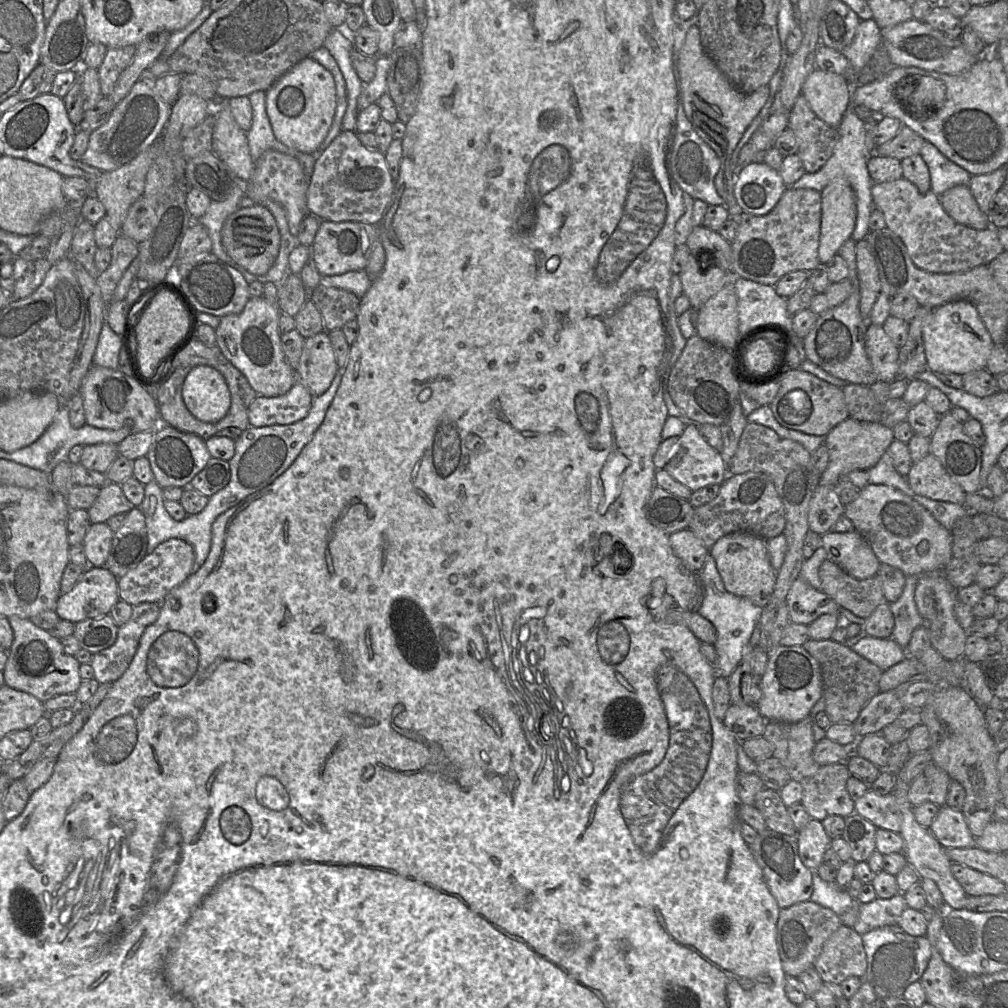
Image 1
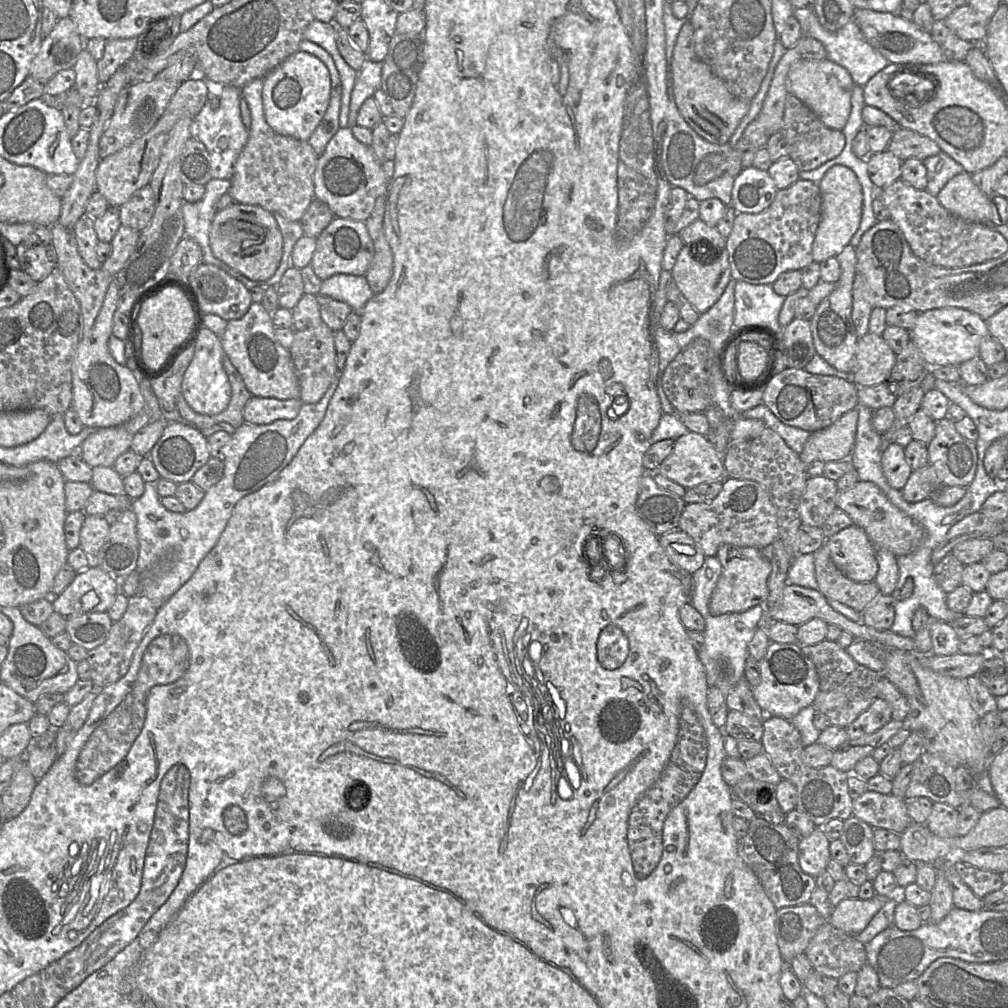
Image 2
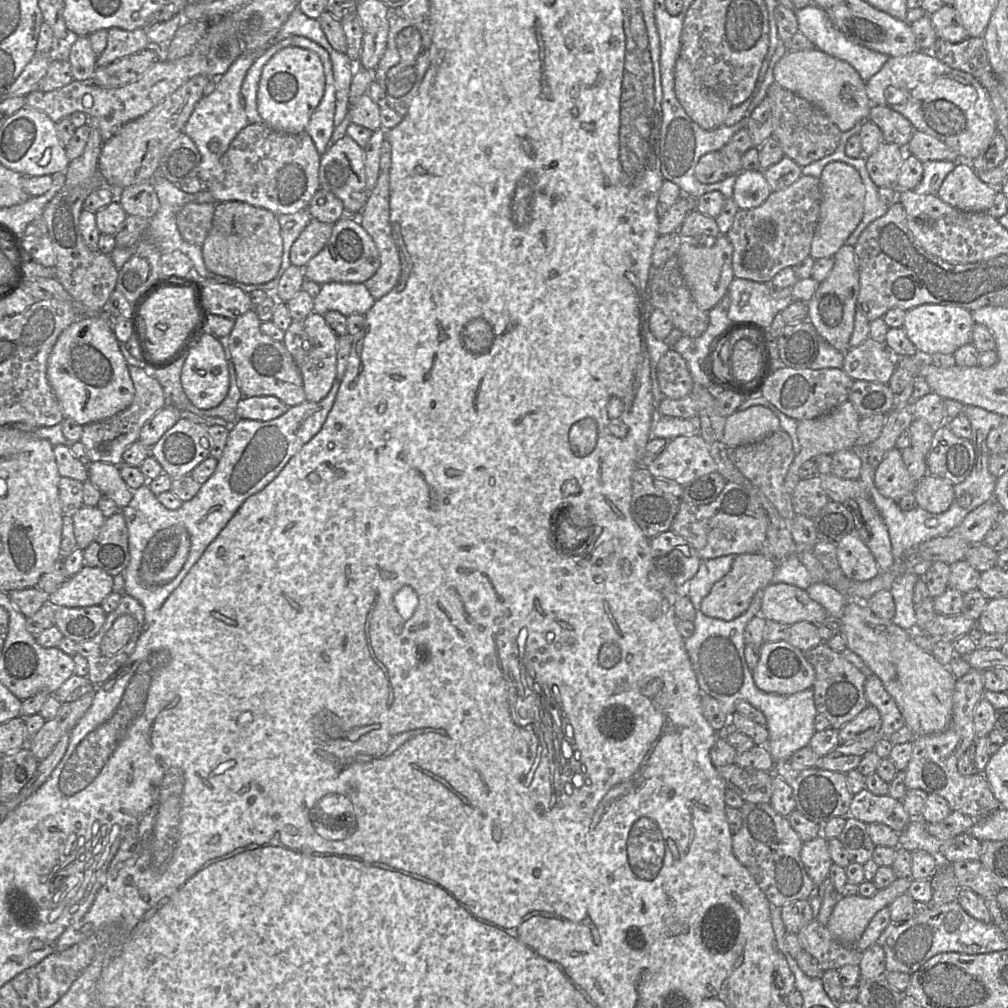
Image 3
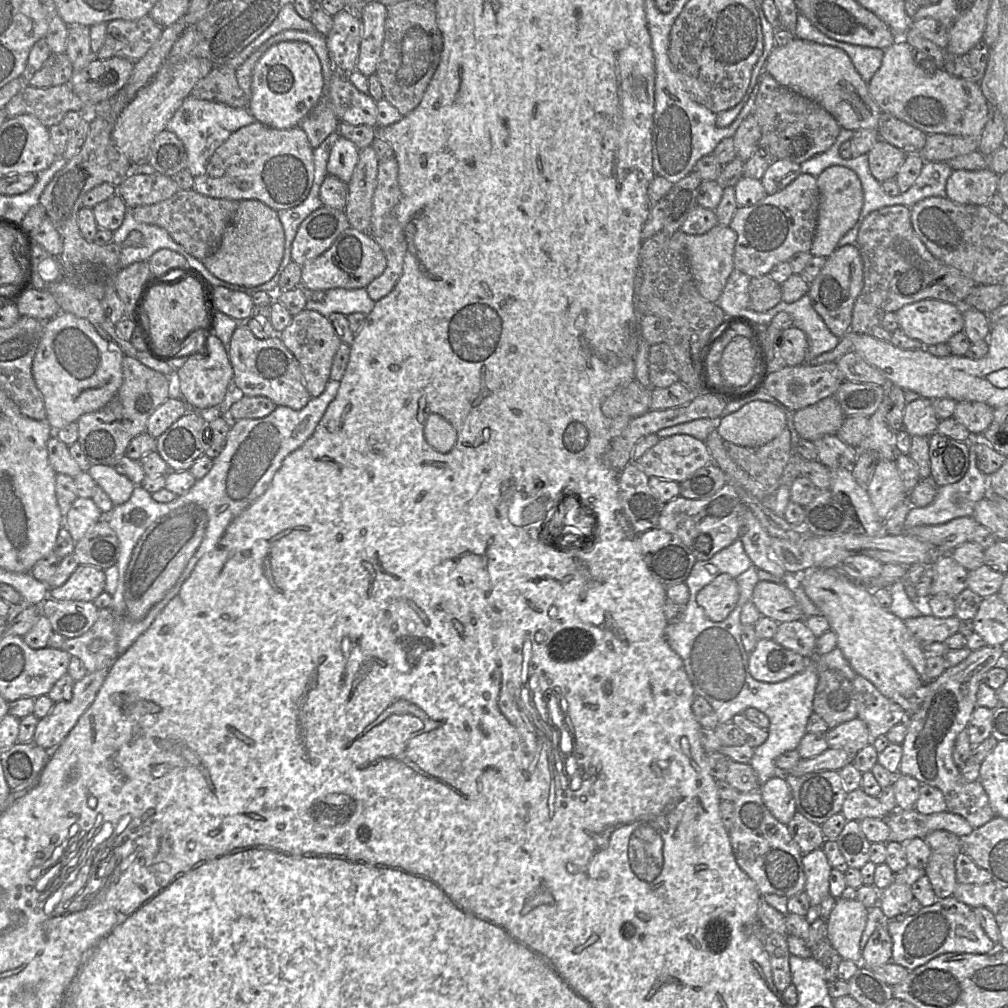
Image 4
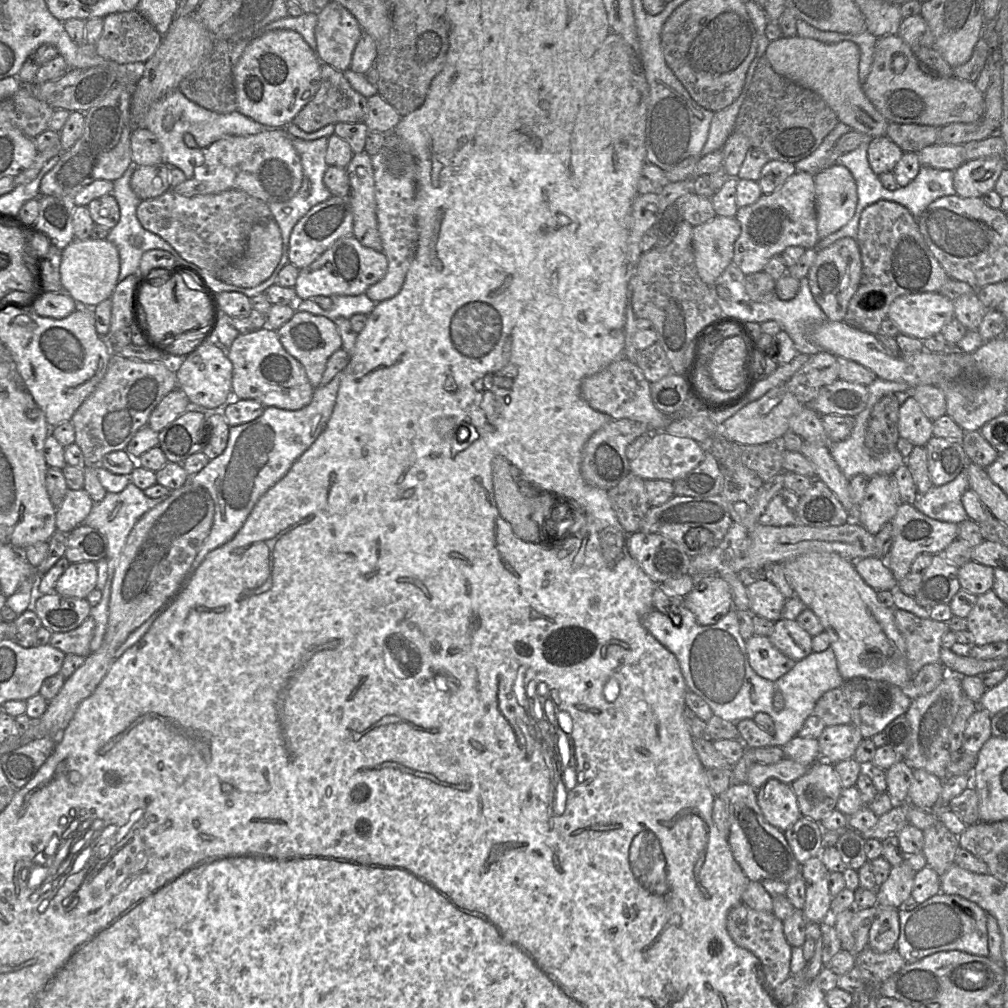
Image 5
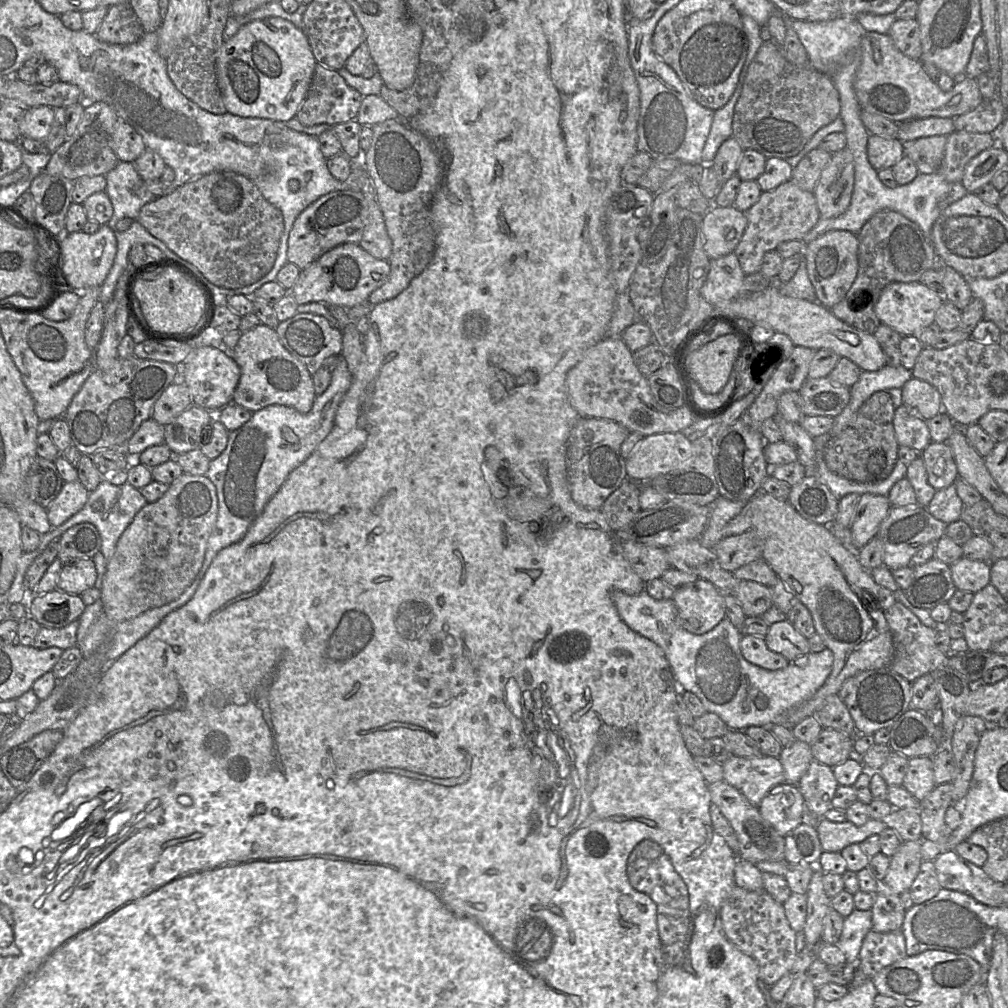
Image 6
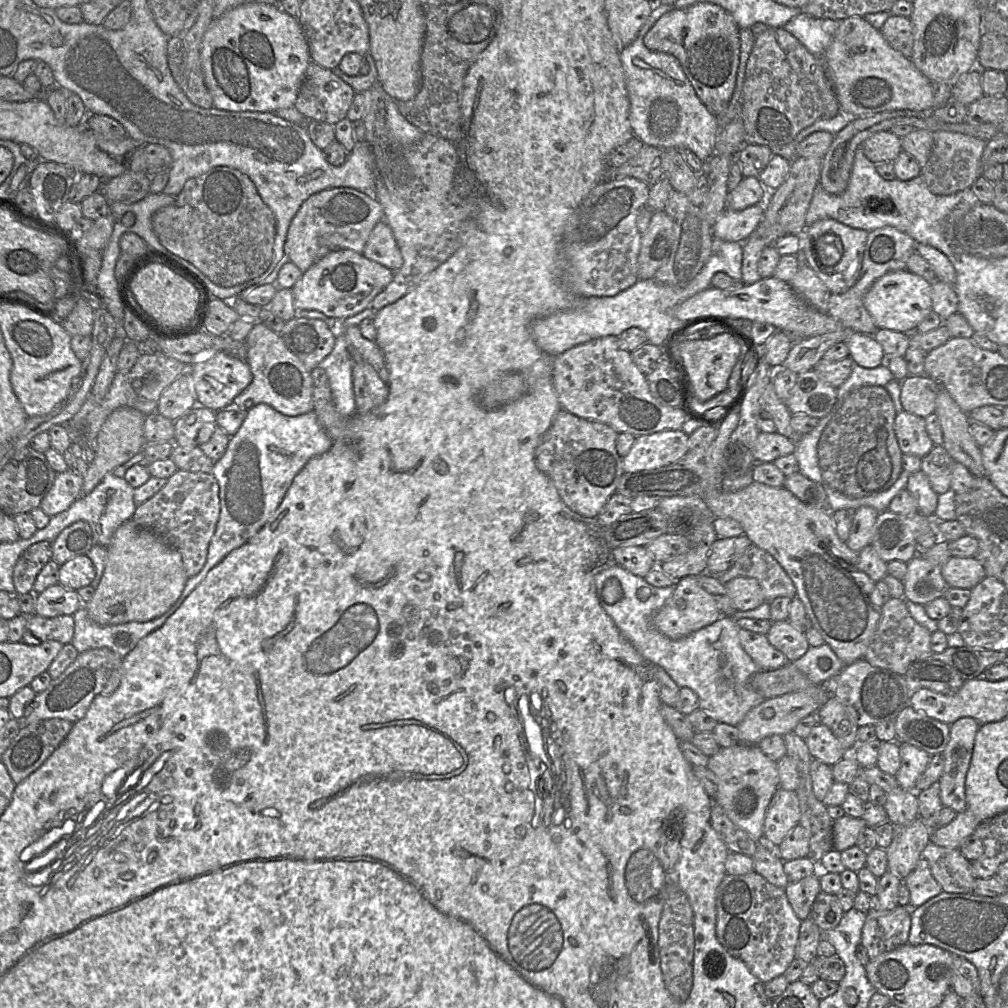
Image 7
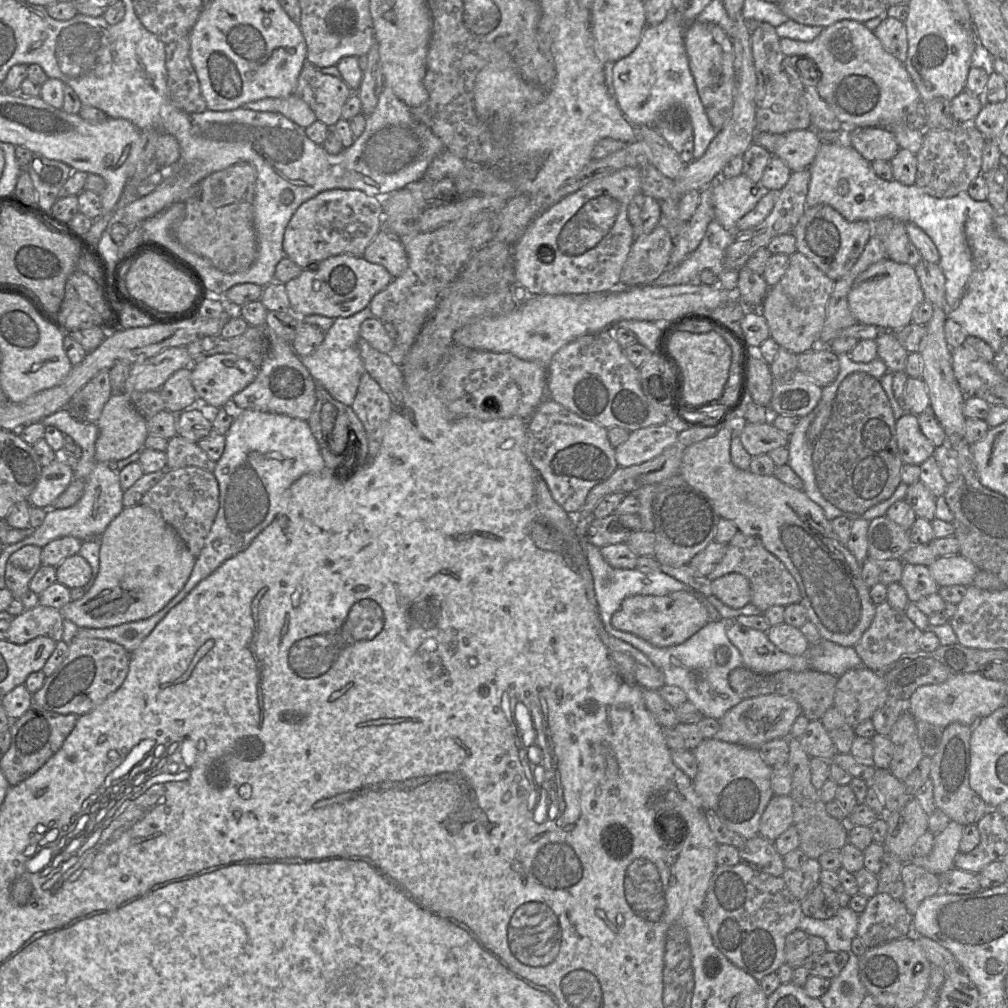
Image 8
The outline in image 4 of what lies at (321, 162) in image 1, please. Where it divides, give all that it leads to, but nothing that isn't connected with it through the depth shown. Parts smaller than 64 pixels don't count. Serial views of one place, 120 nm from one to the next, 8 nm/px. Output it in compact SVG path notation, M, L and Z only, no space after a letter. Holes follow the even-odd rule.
M340 136L330 152L327 163L328 175L333 175L348 184L359 159L359 149L349 139Z

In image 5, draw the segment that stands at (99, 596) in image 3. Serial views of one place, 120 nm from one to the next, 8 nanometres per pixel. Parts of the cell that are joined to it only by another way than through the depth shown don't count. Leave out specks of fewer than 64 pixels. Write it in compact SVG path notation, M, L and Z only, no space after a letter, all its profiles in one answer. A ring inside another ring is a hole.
M95 562L70 563L59 577L54 592L76 598L86 598L96 588L98 570Z

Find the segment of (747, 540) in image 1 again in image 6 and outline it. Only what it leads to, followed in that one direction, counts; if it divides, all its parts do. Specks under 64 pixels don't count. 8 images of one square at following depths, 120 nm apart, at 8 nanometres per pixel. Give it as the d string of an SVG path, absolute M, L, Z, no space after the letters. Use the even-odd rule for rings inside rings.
M701 578L675 588L672 600L678 610L679 624L693 634L710 631L726 617L724 594Z

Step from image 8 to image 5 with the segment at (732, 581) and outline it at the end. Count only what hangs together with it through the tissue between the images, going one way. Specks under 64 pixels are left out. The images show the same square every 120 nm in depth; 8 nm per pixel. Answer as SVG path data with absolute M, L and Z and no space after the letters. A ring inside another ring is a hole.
M761 578L746 588L749 611L753 615L758 615L772 622L781 619L786 598L773 583L766 578Z

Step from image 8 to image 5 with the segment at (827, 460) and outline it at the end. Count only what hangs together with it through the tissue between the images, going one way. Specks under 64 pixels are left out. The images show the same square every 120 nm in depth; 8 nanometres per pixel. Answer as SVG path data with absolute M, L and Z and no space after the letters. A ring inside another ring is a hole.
M895 394L882 397L873 407L864 444L871 456L883 456L896 447L900 404Z

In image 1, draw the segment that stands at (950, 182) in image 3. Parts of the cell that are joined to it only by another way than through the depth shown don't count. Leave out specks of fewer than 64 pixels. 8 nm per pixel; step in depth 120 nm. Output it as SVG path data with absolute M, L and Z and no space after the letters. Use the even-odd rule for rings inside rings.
M956 185L939 197L944 210L958 223L975 229L991 226L989 214L979 208L969 185Z

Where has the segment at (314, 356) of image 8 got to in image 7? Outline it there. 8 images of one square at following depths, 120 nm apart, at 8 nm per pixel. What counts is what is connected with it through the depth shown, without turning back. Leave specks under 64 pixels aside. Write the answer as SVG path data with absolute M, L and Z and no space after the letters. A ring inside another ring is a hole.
M369 307L358 314L339 321L338 327L335 329L334 348L318 365L326 371L335 407L345 417L351 417L356 413L356 404L352 379L354 361L347 350L343 329L349 326L359 326L363 319L372 317L374 312Z

